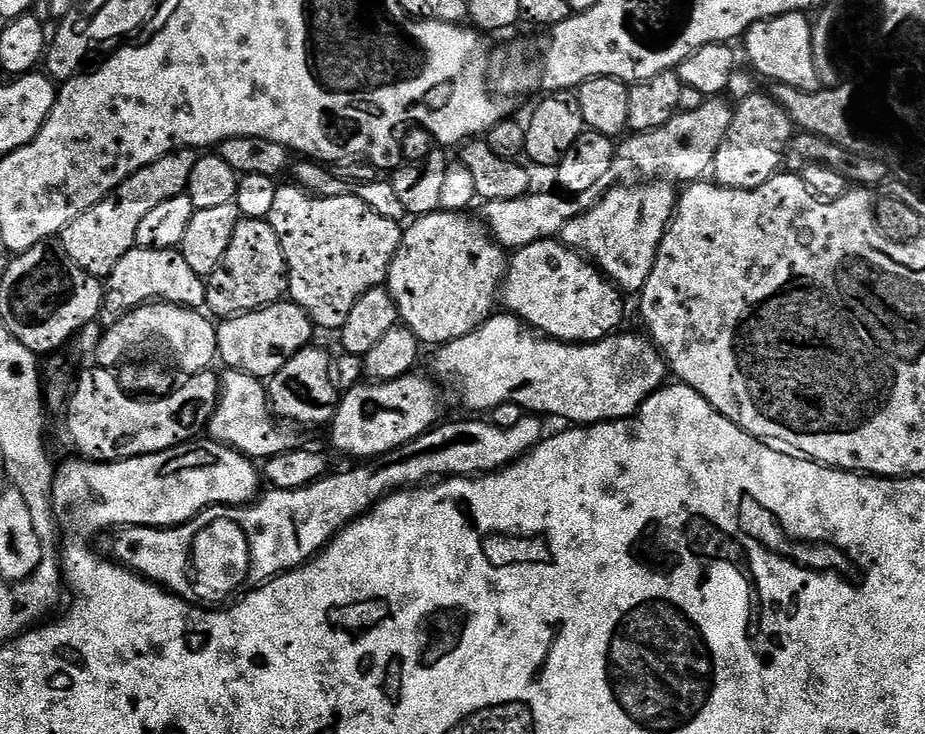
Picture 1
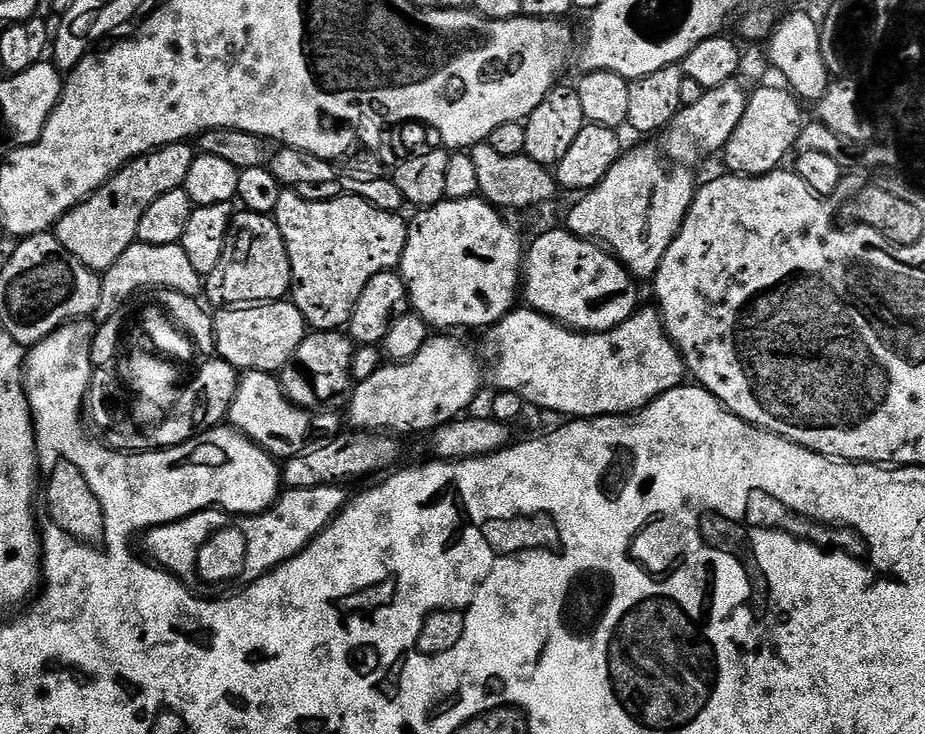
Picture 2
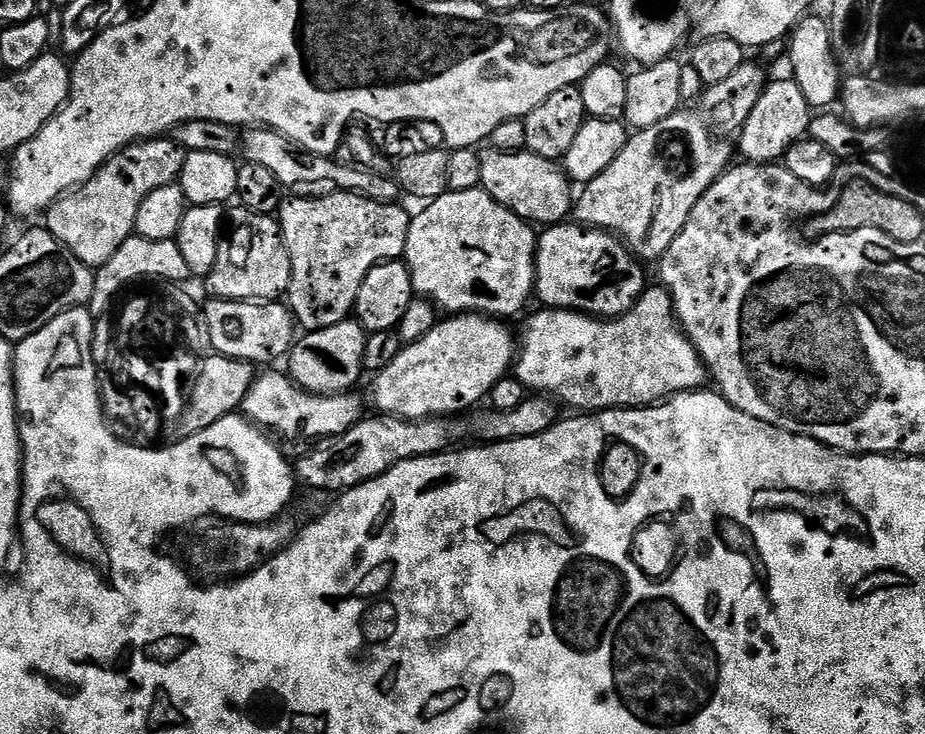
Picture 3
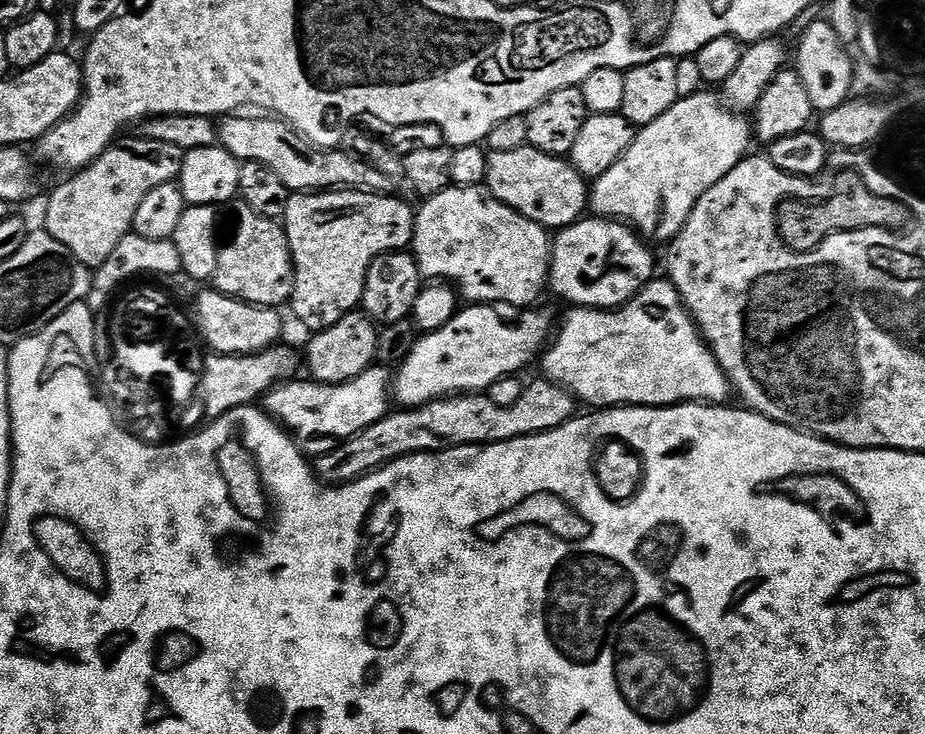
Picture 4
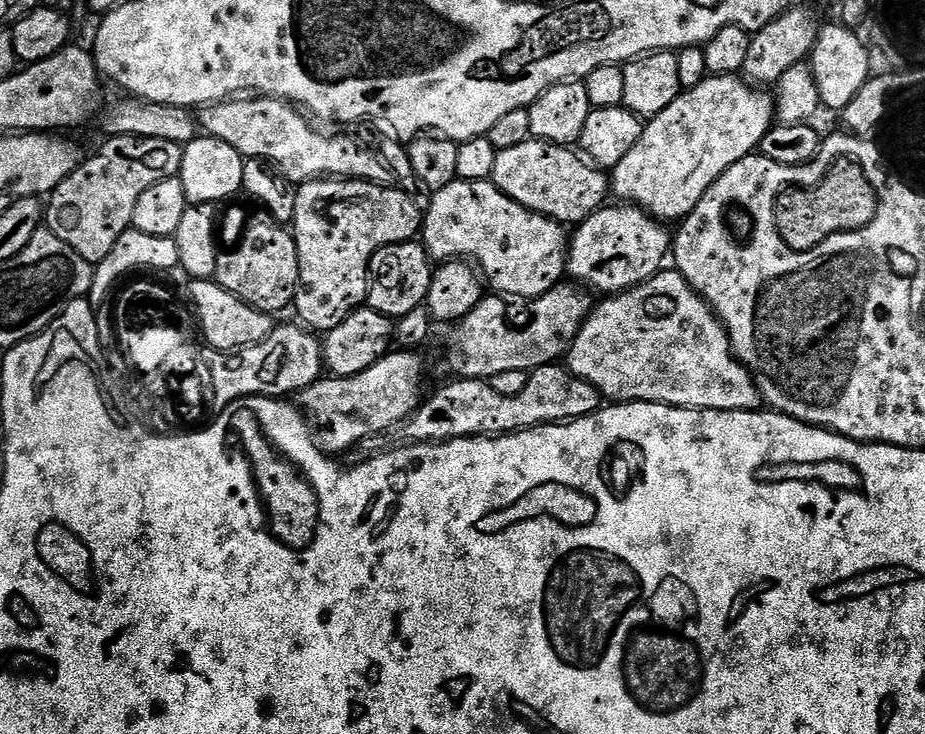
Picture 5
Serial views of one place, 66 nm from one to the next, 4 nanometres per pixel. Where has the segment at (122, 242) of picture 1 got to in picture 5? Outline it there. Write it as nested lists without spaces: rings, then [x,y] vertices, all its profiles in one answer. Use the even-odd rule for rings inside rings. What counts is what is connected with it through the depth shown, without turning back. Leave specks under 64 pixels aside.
[[[108,136],[105,141],[46,200],[47,231],[62,238],[70,250],[93,266],[100,264],[102,258],[114,250],[114,242],[118,242],[126,229],[132,227],[134,206],[138,206],[142,193],[150,190],[154,182],[179,176],[184,157],[182,145],[166,142],[166,138]]]

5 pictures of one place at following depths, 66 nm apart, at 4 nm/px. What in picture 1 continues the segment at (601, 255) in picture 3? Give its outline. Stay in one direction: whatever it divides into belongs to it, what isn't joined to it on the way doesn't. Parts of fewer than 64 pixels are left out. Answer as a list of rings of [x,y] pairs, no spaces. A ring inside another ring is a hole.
[[[559,239],[539,240],[525,248],[515,249],[508,261],[508,270],[502,285],[502,304],[513,316],[523,320],[529,329],[566,344],[593,344],[604,336],[613,335],[624,320],[624,304],[617,288],[591,260],[561,244]]]

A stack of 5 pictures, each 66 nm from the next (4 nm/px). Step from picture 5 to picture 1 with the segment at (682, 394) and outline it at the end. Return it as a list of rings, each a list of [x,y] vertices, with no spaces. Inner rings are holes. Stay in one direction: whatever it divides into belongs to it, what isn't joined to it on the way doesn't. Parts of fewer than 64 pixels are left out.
[[[493,314],[489,316],[486,323],[482,326],[478,326],[470,334],[466,334],[457,340],[452,340],[449,344],[441,344],[433,351],[436,353],[432,356],[433,373],[431,372],[431,375],[435,377],[437,381],[445,380],[446,383],[452,384],[453,390],[460,395],[461,402],[472,411],[469,413],[488,414],[491,413],[494,406],[502,406],[502,402],[514,402],[518,406],[522,406],[525,413],[539,414],[544,418],[547,418],[547,416],[557,416],[560,420],[568,420],[564,422],[572,426],[603,424],[606,420],[627,420],[628,417],[636,415],[636,411],[640,409],[640,405],[643,404],[648,397],[653,396],[655,392],[660,391],[662,385],[665,383],[664,372],[666,376],[666,361],[664,357],[661,356],[660,349],[652,343],[647,335],[641,334],[641,336],[635,336],[632,332],[621,331],[619,334],[604,336],[600,340],[595,340],[593,344],[566,344],[563,340],[554,340],[543,334],[537,334],[535,331],[526,330],[524,321],[520,320],[517,316],[511,314],[503,315],[504,316]]]

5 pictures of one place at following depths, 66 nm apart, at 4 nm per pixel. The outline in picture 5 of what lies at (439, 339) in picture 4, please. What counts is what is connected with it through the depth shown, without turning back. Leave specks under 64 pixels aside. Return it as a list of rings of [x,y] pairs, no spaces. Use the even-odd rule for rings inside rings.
[[[561,282],[556,285],[555,288],[549,290],[546,294],[542,294],[537,298],[537,300],[529,300],[527,302],[521,303],[520,308],[511,308],[509,301],[505,299],[505,297],[499,294],[488,294],[479,300],[476,304],[476,307],[473,308],[470,314],[466,314],[463,320],[459,321],[455,325],[456,328],[452,332],[452,337],[448,340],[448,368],[453,373],[451,374],[456,378],[463,378],[466,380],[487,380],[488,377],[493,376],[494,374],[502,374],[505,370],[522,370],[523,372],[533,372],[535,368],[541,368],[542,366],[546,366],[547,364],[555,365],[557,363],[556,359],[563,357],[565,353],[568,351],[568,347],[572,345],[574,338],[578,330],[580,329],[580,325],[584,323],[585,320],[588,319],[589,312],[592,311],[594,307],[594,300],[591,295],[581,285],[575,282]]]

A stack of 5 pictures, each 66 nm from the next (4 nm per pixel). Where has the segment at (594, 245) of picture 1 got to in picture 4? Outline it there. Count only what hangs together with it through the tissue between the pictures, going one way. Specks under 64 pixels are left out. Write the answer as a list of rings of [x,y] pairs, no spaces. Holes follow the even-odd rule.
[[[701,90],[693,96],[681,96],[662,118],[643,125],[632,139],[630,150],[594,181],[590,188],[590,208],[597,217],[619,220],[631,226],[645,241],[671,242],[686,226],[696,203],[734,166],[749,155],[748,143],[753,143],[754,128],[743,115],[731,111],[719,95],[712,90]]]

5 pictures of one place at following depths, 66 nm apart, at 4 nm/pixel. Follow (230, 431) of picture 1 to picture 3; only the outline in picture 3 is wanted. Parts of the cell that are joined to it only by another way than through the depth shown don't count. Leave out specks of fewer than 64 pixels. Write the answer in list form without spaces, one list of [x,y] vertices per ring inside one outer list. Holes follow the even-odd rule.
[[[272,370],[257,375],[242,405],[243,415],[261,430],[277,432],[284,440],[323,442],[346,434],[346,430],[354,427],[365,415],[363,402],[352,392],[344,392],[341,396],[313,396],[297,386],[283,371],[268,371]]]

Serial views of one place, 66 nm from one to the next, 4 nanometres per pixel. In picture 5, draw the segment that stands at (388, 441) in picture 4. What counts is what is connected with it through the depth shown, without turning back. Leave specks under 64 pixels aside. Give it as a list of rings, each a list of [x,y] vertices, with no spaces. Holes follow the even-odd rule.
[[[547,364],[528,373],[526,387],[518,394],[498,394],[487,380],[453,379],[453,384],[440,388],[432,397],[408,415],[402,425],[405,441],[413,444],[441,444],[444,440],[457,440],[467,436],[506,436],[525,428],[539,428],[541,424],[558,424],[590,416],[600,411],[600,391],[590,382],[568,378],[556,388],[552,396],[553,365]]]

